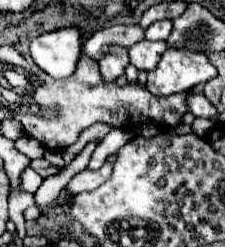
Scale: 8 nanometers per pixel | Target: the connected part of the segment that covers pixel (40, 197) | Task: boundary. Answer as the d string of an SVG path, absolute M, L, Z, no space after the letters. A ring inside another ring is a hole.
M97 142L87 144L85 150L83 150L79 156L75 156L75 160L73 160L71 164L67 164L57 176L49 176L49 178L43 180L43 184L41 184L39 190L35 192L35 204L37 204L39 208L47 208L51 202L55 202L55 198L61 194L61 190L67 186L67 182L69 182L77 172L85 170L85 166L87 166L87 162L89 162L95 146L97 146Z

